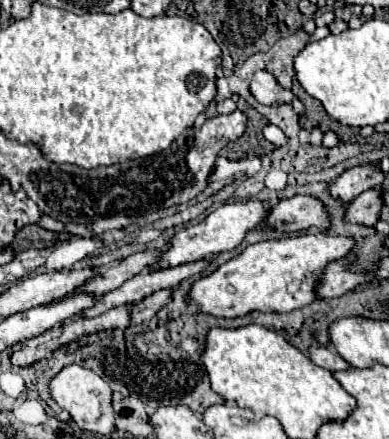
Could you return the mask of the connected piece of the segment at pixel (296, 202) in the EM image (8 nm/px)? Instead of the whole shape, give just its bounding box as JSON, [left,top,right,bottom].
[261,195,329,233]

